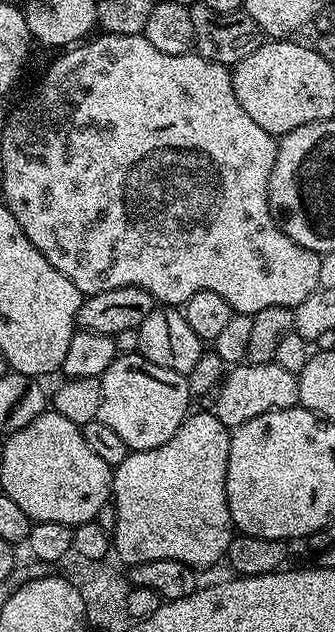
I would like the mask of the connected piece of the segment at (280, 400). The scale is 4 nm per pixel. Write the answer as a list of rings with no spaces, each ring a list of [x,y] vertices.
[[[247,361],[233,366],[224,376],[224,382],[215,392],[216,407],[214,413],[222,425],[230,429],[241,427],[254,417],[262,417],[262,413],[270,413],[278,409],[290,409],[300,402],[298,393],[298,375],[287,372],[275,361],[266,364],[252,364]]]

